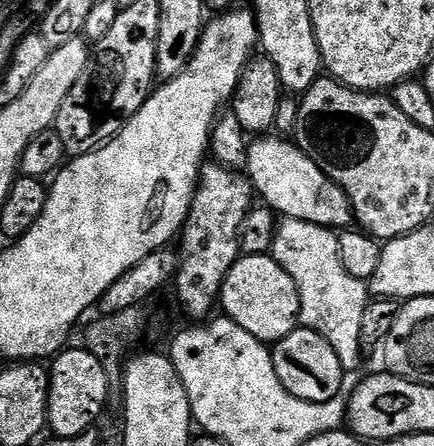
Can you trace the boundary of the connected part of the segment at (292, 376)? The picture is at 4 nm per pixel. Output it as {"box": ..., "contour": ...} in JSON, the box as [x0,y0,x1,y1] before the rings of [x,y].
{"box":[271,326,344,404],"contour":[[[297,326],[289,336],[275,341],[271,354],[278,382],[282,382],[282,386],[286,386],[286,390],[294,398],[325,404],[344,392],[344,367],[342,362],[338,362],[338,354],[334,354],[334,346],[330,346],[330,342],[322,338],[322,334]]]}

